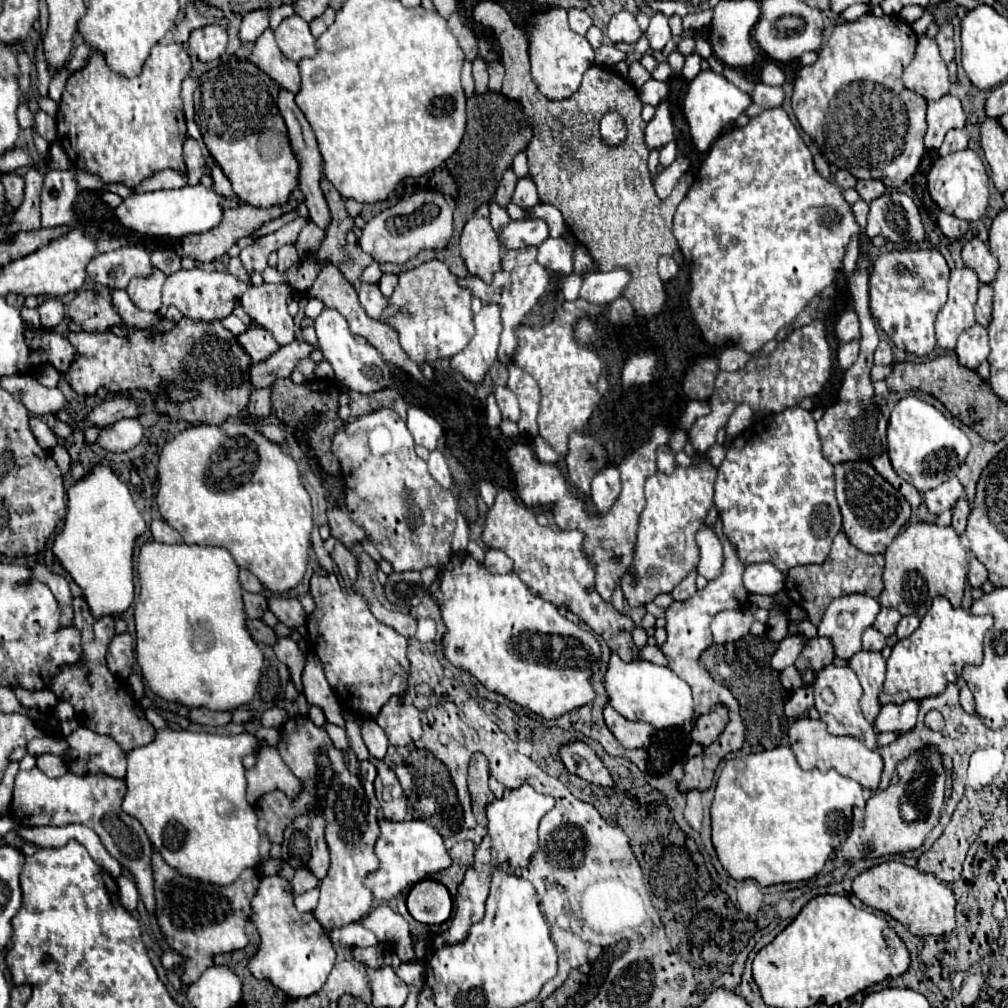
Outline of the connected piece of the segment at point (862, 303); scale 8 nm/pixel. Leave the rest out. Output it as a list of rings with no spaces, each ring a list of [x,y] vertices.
[[[865,261],[855,269],[853,277],[849,279],[849,291],[853,297],[853,305],[855,311],[859,315],[861,321],[861,353],[859,359],[845,371],[843,377],[843,385],[839,389],[839,401],[835,405],[831,405],[825,415],[817,421],[817,431],[823,443],[823,455],[833,463],[849,463],[849,461],[869,461],[875,471],[887,479],[897,491],[901,491],[901,495],[911,503],[913,509],[919,507],[921,503],[921,493],[911,487],[909,483],[905,483],[903,479],[897,477],[897,473],[893,471],[891,463],[889,463],[889,455],[887,455],[887,445],[885,445],[885,433],[887,433],[887,417],[881,413],[879,405],[873,401],[875,391],[873,391],[873,381],[871,381],[871,369],[873,369],[873,353],[875,347],[879,343],[879,335],[875,329],[875,321],[871,317],[869,311],[869,273],[865,269]]]

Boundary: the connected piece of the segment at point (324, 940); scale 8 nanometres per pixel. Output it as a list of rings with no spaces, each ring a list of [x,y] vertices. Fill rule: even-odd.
[[[261,877],[257,895],[253,897],[251,921],[257,925],[261,945],[249,959],[249,971],[255,979],[267,979],[291,999],[311,997],[321,991],[329,971],[335,965],[337,953],[331,945],[329,933],[319,927],[313,913],[301,913],[295,907],[295,891],[285,877]]]

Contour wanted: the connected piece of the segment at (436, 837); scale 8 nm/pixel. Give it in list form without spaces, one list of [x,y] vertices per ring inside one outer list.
[[[383,819],[379,821],[379,827],[381,835],[375,841],[375,855],[379,857],[379,869],[365,877],[365,885],[371,889],[377,901],[389,901],[395,895],[405,893],[413,883],[429,877],[431,873],[451,867],[449,851],[443,843],[443,837],[435,831],[433,825],[421,819],[399,821],[399,823]]]

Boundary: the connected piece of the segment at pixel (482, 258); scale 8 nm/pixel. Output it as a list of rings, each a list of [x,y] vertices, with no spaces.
[[[485,203],[465,223],[461,233],[461,257],[471,275],[491,283],[493,275],[501,269],[501,255],[503,249],[497,241],[497,233],[489,225],[489,205]]]

